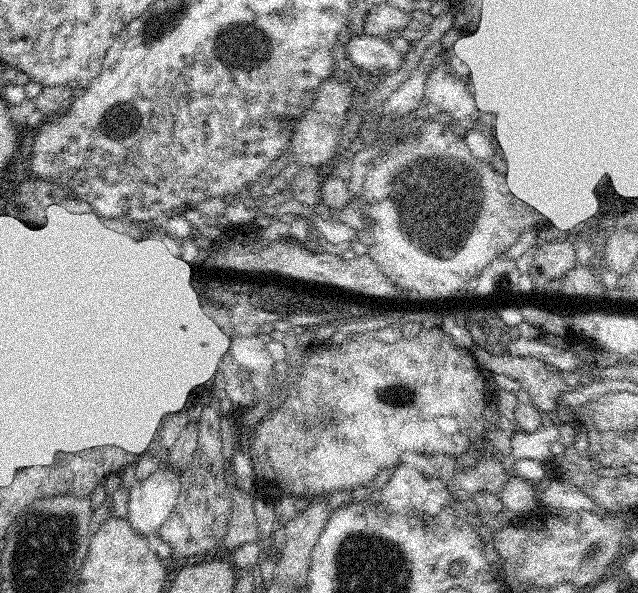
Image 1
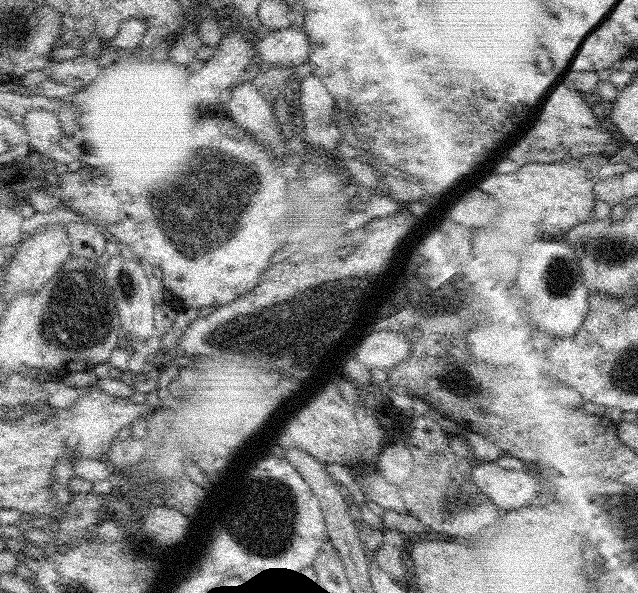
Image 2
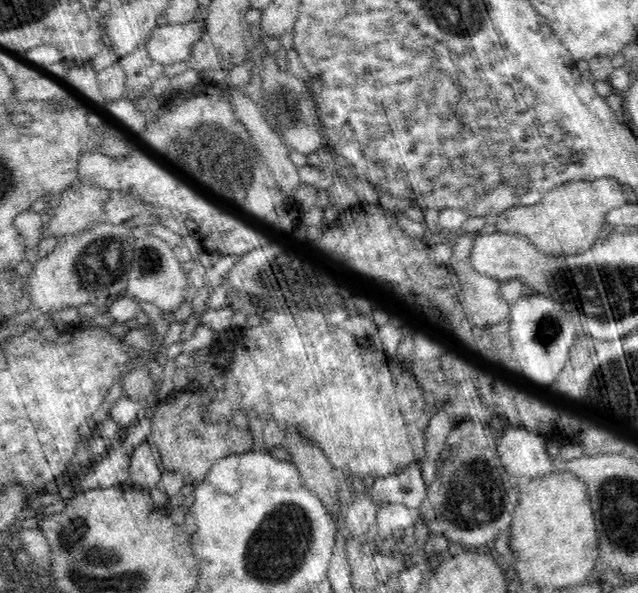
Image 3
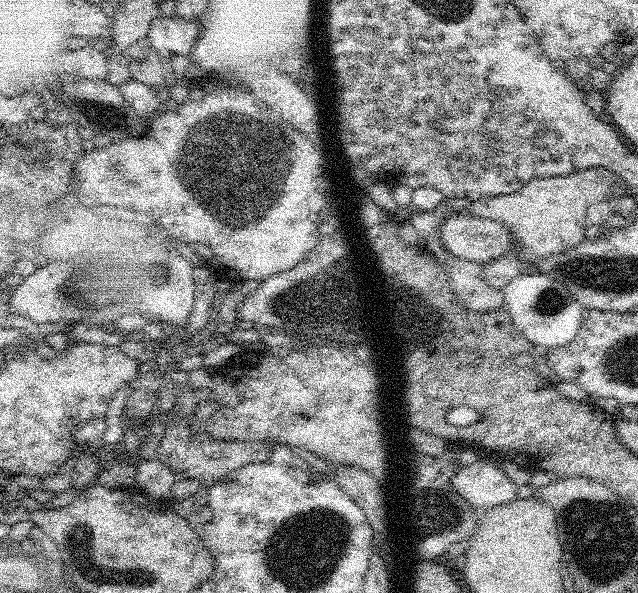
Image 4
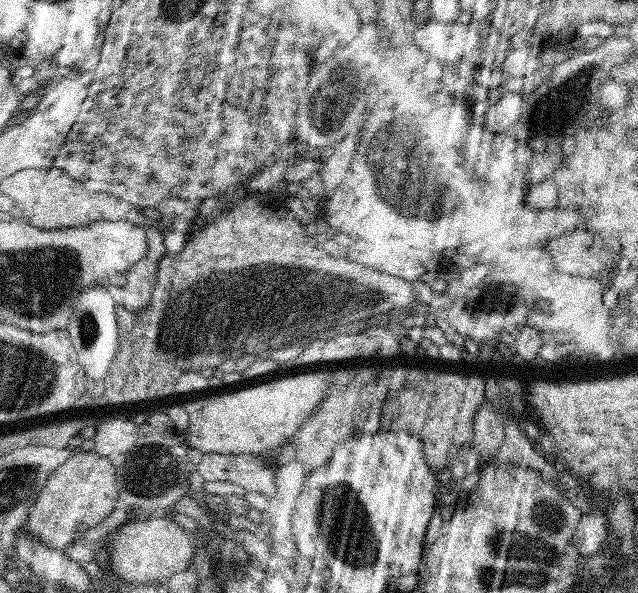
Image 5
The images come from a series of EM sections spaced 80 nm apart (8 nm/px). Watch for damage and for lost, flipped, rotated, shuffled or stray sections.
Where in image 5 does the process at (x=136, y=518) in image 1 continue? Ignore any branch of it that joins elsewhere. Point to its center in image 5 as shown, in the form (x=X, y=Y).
(x=119, y=436)

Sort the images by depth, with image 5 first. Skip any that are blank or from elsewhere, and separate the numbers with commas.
5, 3, 4, 2, 1

